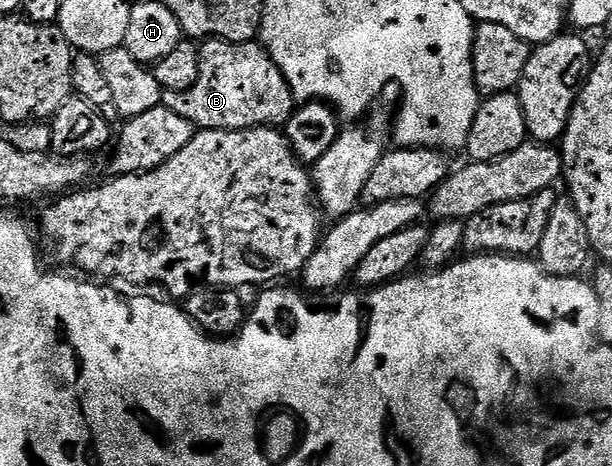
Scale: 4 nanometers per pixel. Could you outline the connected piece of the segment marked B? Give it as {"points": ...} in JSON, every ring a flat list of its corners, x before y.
{"points":[[208,39,200,45,200,78,194,87,177,93,165,92,162,105,188,119,197,130,201,129,266,129,287,126,288,120,298,108,291,87,282,71,274,63,264,46,256,41,234,43,223,39]]}

